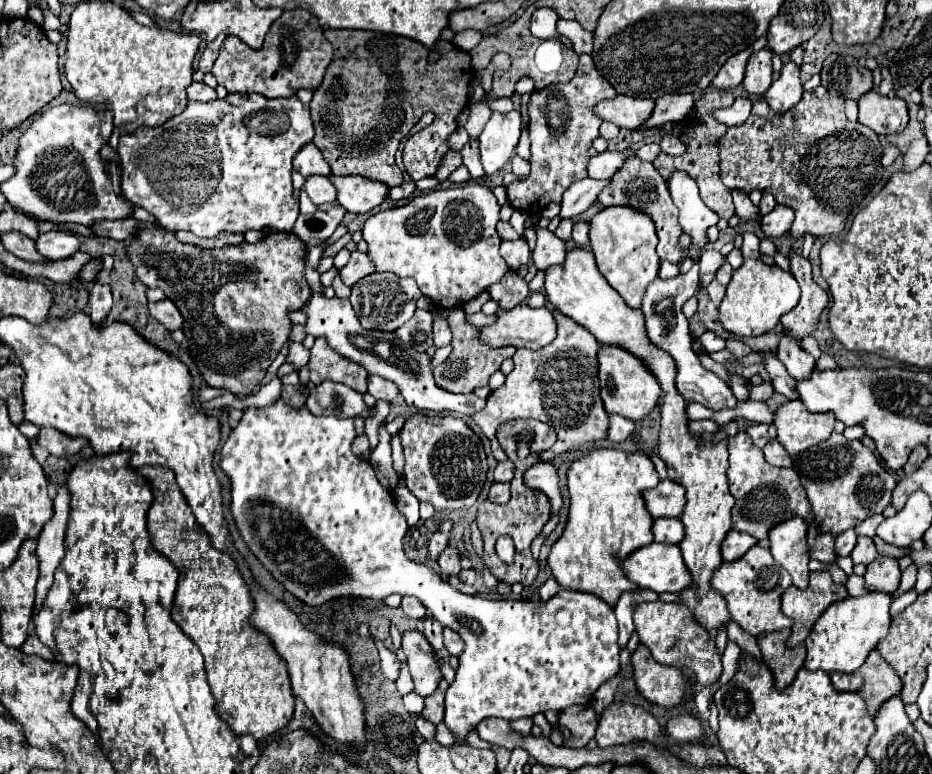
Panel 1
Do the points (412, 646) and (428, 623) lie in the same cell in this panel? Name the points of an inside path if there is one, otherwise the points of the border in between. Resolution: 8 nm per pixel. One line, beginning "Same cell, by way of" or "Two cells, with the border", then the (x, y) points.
Two cells, with the border (419, 630), (423, 633), (423, 636), (426, 638), (426, 641), (429, 642), (429, 644), (433, 647), (433, 650), (436, 652), (437, 656)

